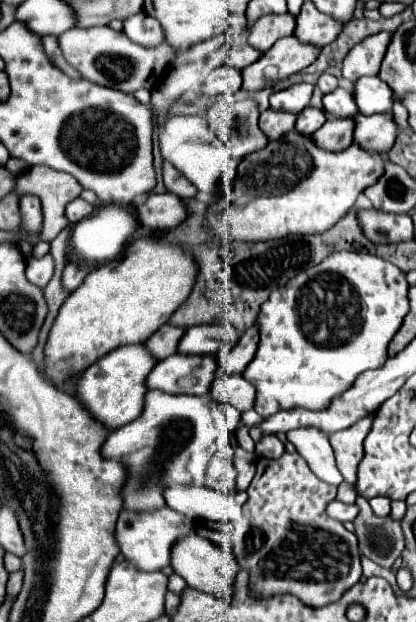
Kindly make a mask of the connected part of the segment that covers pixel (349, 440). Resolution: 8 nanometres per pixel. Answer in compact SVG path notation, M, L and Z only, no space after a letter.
M367 416L365 420L359 420L357 424L353 424L353 428L335 432L333 436L329 436L329 442L335 450L335 460L337 460L337 468L341 470L343 478L349 484L355 484L355 476L357 476L357 464L363 458L363 440L369 434L369 428L373 424L373 416Z

